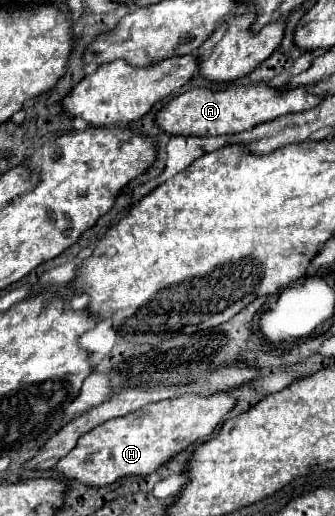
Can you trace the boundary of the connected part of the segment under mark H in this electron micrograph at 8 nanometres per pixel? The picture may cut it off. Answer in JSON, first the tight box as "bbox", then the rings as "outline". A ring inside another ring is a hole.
{"bbox":[56,393,236,487],"outline":[[[218,393],[218,395],[210,395],[210,397],[184,395],[184,397],[158,401],[154,405],[148,405],[146,409],[138,409],[138,413],[128,413],[126,417],[118,417],[114,421],[106,421],[106,423],[98,425],[96,429],[92,429],[90,433],[86,433],[84,437],[78,439],[78,445],[62,461],[58,461],[56,469],[66,479],[74,479],[74,481],[94,485],[94,487],[110,485],[116,479],[126,477],[126,475],[150,475],[158,467],[162,467],[166,461],[170,461],[176,453],[182,453],[194,441],[208,437],[216,429],[216,425],[224,419],[224,415],[230,409],[234,409],[234,405],[236,405],[236,399],[230,393]]]}

